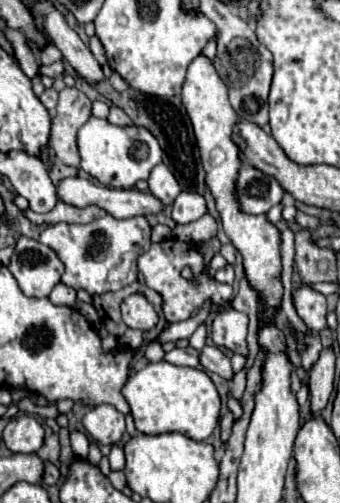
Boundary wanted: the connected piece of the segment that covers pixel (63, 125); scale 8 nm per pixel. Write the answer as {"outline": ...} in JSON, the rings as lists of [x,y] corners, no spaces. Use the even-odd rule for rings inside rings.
{"outline":[[[64,88],[56,106],[56,116],[52,120],[50,146],[66,166],[78,168],[80,154],[76,144],[76,134],[84,122],[92,116],[92,102],[78,88]]]}

